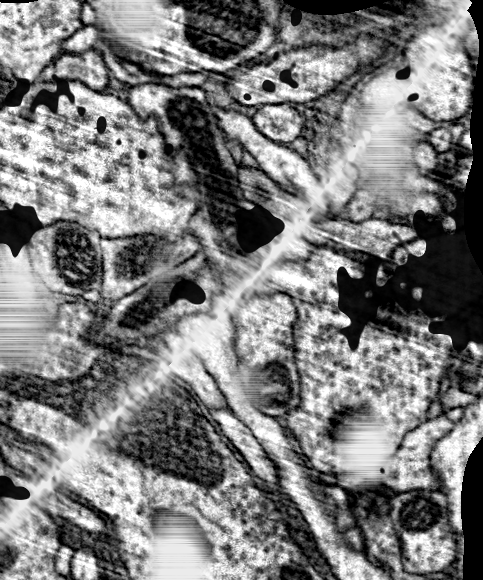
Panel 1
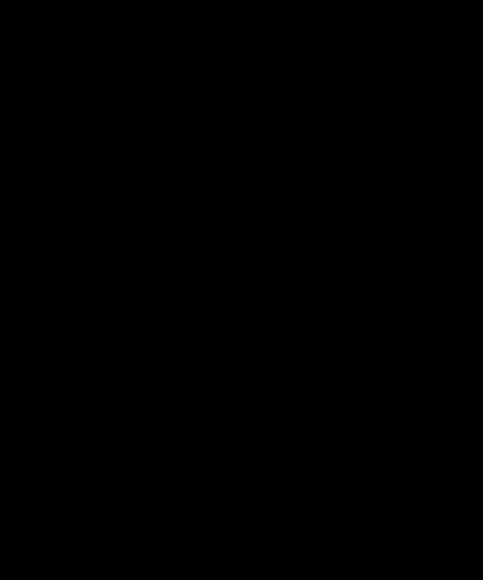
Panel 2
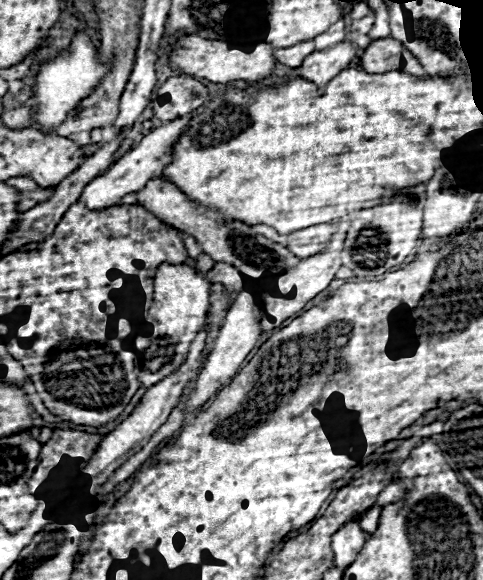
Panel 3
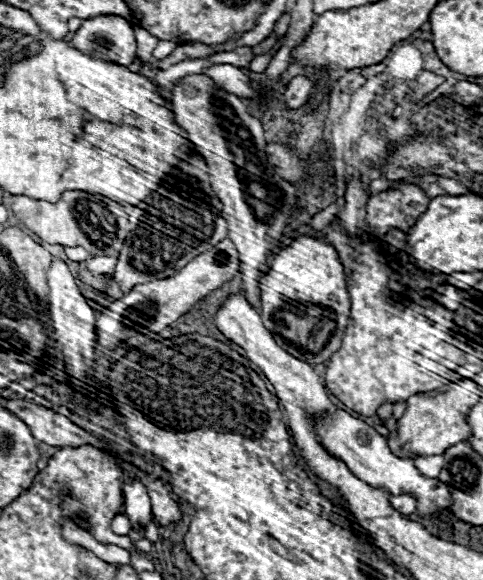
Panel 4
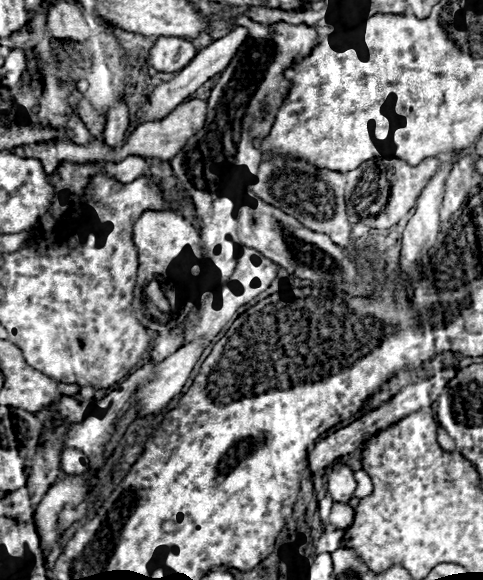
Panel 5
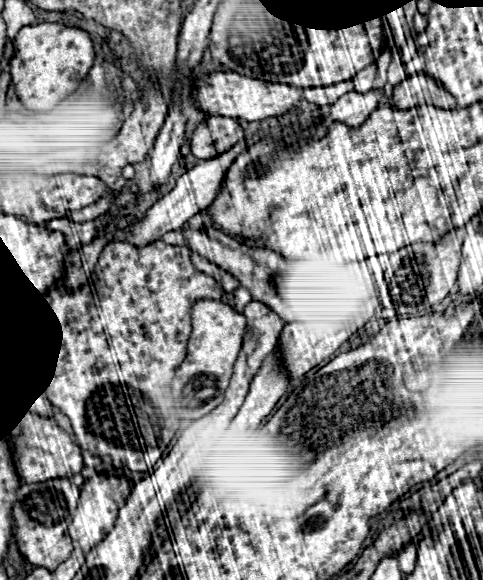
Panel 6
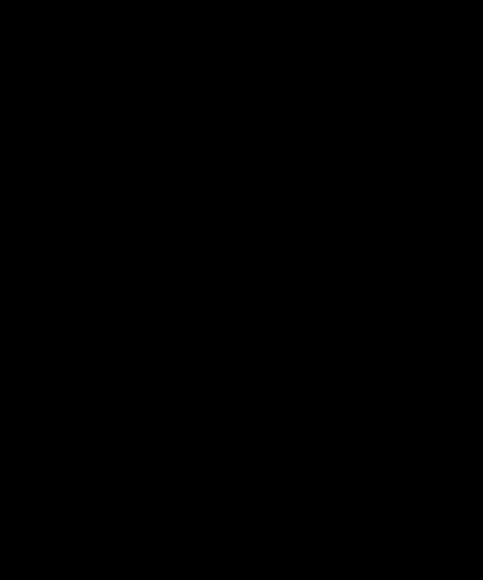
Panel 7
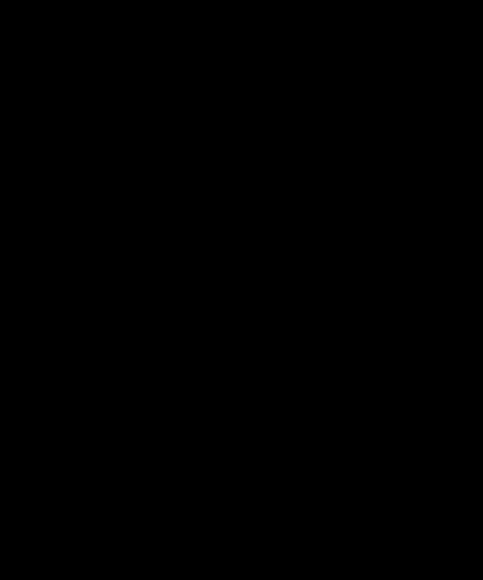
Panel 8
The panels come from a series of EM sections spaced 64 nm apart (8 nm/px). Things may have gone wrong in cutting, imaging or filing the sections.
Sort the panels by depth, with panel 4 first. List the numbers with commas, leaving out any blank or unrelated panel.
4, 5, 1, 6, 3

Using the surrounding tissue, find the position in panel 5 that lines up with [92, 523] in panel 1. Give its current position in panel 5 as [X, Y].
[336, 445]

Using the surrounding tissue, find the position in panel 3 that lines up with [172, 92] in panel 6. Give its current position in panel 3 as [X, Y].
[136, 51]

